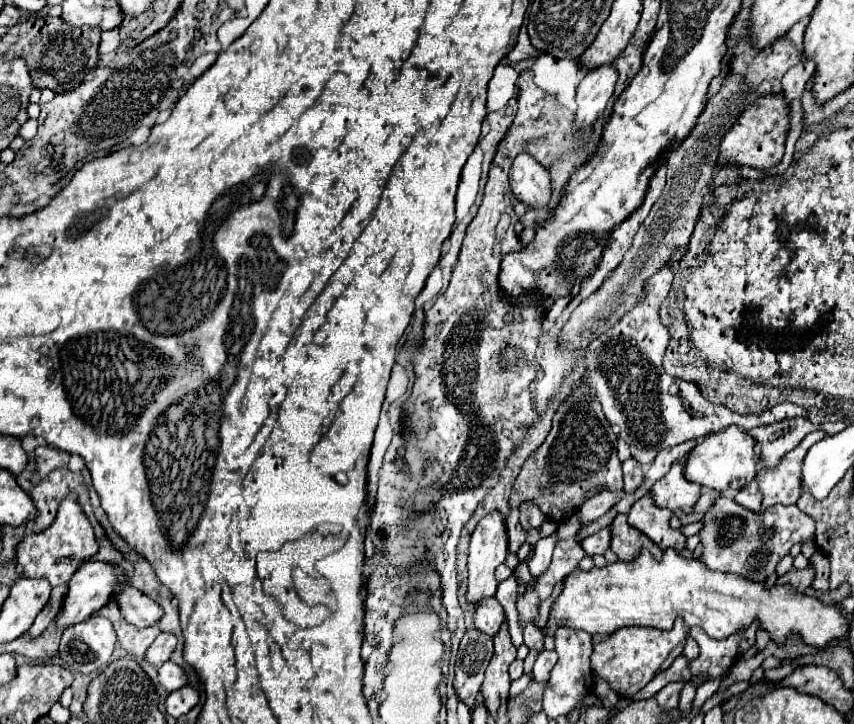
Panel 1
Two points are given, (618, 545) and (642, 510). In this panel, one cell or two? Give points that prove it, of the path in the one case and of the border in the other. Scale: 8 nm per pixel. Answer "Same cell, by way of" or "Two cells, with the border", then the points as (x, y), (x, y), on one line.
Two cells, with the border (626, 517), (630, 526), (640, 530), (642, 534), (645, 534), (645, 537), (650, 538), (663, 551)

